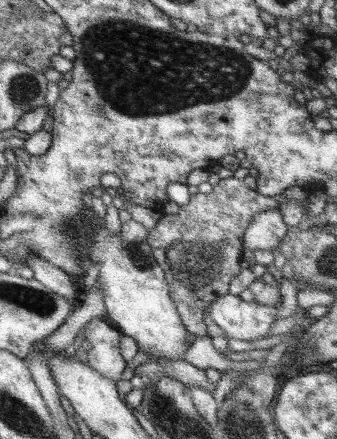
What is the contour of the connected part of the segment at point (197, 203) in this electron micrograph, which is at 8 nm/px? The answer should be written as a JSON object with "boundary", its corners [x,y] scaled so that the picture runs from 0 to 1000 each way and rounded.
{"boundary":[[[668,405],[650,410],[620,442],[573,442],[525,487],[501,487],[442,524],[430,551],[448,565],[454,592],[490,620],[490,642],[501,651],[501,679],[543,747],[579,765],[579,774],[608,770],[608,702],[650,674],[680,670],[680,638],[709,624],[715,597],[715,542],[733,528],[745,497],[763,483],[828,474],[816,451],[763,442],[739,433],[721,410]]]}

